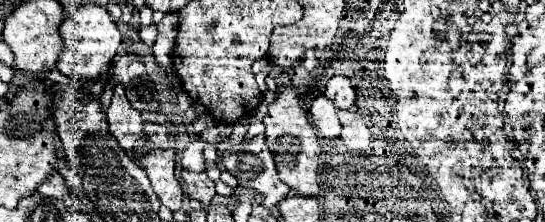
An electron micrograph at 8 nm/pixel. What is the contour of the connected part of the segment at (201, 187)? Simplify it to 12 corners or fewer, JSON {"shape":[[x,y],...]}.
{"shape":[[182,171],[190,199],[210,205],[216,195],[214,181],[202,173]]}

